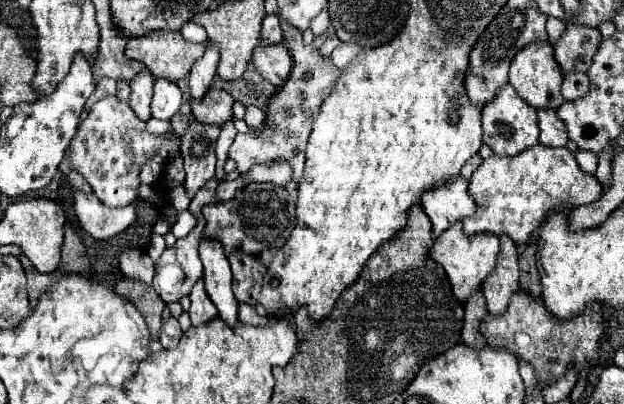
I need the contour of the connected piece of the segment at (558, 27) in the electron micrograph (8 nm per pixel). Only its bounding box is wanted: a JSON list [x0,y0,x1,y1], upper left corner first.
[547,17,565,43]

